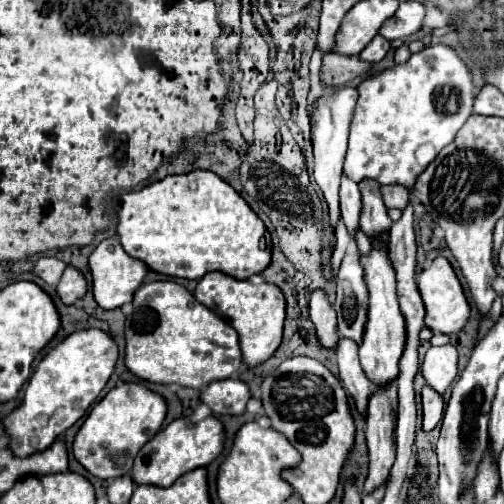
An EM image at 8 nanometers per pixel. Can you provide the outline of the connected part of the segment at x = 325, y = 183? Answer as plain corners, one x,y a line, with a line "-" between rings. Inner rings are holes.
343,88
337,90
335,94
327,94
323,96
313,112
313,154
315,154
315,166
313,166
313,178
319,184
327,206
329,206
329,222
333,228
333,236
335,236
335,228
337,228
337,220
341,216
339,210
339,182
341,182
341,172
343,172
343,158
345,158
345,150
347,150
347,136
349,136
349,122
351,122
351,112
355,108
355,100
357,100
357,90
355,88

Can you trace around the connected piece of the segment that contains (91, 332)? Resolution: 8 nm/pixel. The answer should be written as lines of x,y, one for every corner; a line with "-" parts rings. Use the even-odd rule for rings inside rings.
89,328
69,334
63,342
51,348
33,370
21,404
1,418
3,430
9,436
9,448
15,456
25,458
47,450
59,440
67,428
71,428
95,402
105,388
117,362
117,344
103,330

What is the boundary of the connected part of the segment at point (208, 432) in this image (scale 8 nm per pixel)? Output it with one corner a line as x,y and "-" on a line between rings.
209,416
201,422
189,422
185,418
173,420
139,450
133,462
131,478
139,486
151,484
159,488
169,488
185,472
207,466
211,460
215,460
223,450
223,440
225,440
223,424
215,416

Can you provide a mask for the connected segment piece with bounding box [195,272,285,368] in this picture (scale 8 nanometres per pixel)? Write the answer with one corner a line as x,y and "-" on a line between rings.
209,272
205,274
205,278
199,280
195,298
235,328
235,332
239,334
241,358
247,368
263,364
279,348
285,320
285,298
277,286
271,286
267,282
251,284
247,280
235,280
221,272

